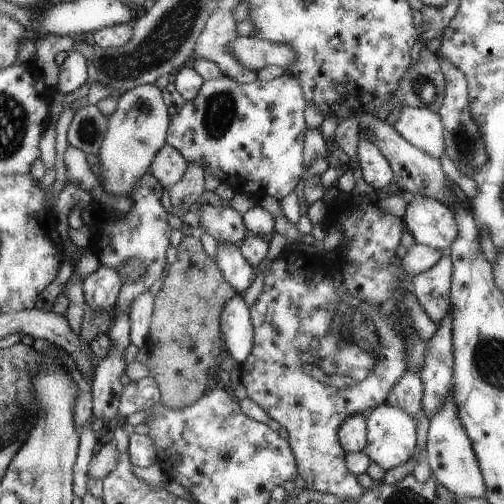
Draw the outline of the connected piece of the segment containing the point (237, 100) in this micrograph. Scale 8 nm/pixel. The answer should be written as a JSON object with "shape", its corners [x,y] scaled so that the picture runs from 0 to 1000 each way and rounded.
{"shape":[[[567,143],[558,153],[544,155],[532,163],[510,155],[498,165],[474,165],[452,151],[417,157],[405,161],[389,194],[369,200],[349,230],[339,232],[331,254],[329,282],[349,294],[373,323],[397,327],[403,333],[403,341],[417,341],[417,345],[431,349],[438,363],[452,365],[466,385],[494,387],[498,393],[504,393],[508,401],[526,403],[536,397],[560,397],[560,393],[583,379],[591,361],[599,355],[599,345],[605,341],[599,298],[603,298],[603,266],[609,260],[607,242],[603,240],[603,216],[607,210],[609,206],[599,183],[599,173],[591,157]]]}

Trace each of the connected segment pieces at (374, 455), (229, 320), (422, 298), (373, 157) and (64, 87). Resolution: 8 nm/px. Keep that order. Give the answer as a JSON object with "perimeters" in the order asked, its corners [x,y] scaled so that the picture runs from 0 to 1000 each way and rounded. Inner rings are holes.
{"perimeters":[[[[762,798],[744,806],[728,821],[728,883],[722,897],[738,917],[752,921],[764,935],[798,921],[817,905],[825,889],[827,839],[802,812],[780,808]]],[[[476,581],[458,587],[442,603],[438,663],[448,679],[448,706],[476,722],[496,702],[504,683],[504,649],[496,613]]],[[[881,500],[857,532],[819,548],[819,583],[849,631],[865,645],[895,611],[893,573],[899,520],[891,500]]],[[[714,256],[710,315],[720,355],[748,381],[768,369],[780,353],[780,337],[758,300],[732,274],[730,256]]],[[[139,97],[131,119],[117,131],[117,165],[113,181],[139,187],[159,175],[177,155],[177,119],[163,107]]]]}

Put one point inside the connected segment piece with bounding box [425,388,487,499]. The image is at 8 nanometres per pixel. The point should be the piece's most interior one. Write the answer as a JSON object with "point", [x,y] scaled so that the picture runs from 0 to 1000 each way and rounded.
{"point":[899,917]}

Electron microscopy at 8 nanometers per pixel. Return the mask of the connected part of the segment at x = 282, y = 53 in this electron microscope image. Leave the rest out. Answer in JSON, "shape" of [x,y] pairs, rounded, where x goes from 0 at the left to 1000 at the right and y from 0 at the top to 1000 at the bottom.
{"shape":[[[498,71],[468,73],[450,99],[476,121],[476,127],[508,143],[532,129],[558,131],[567,139],[573,127],[589,117],[587,101],[579,99],[577,91]]]}

